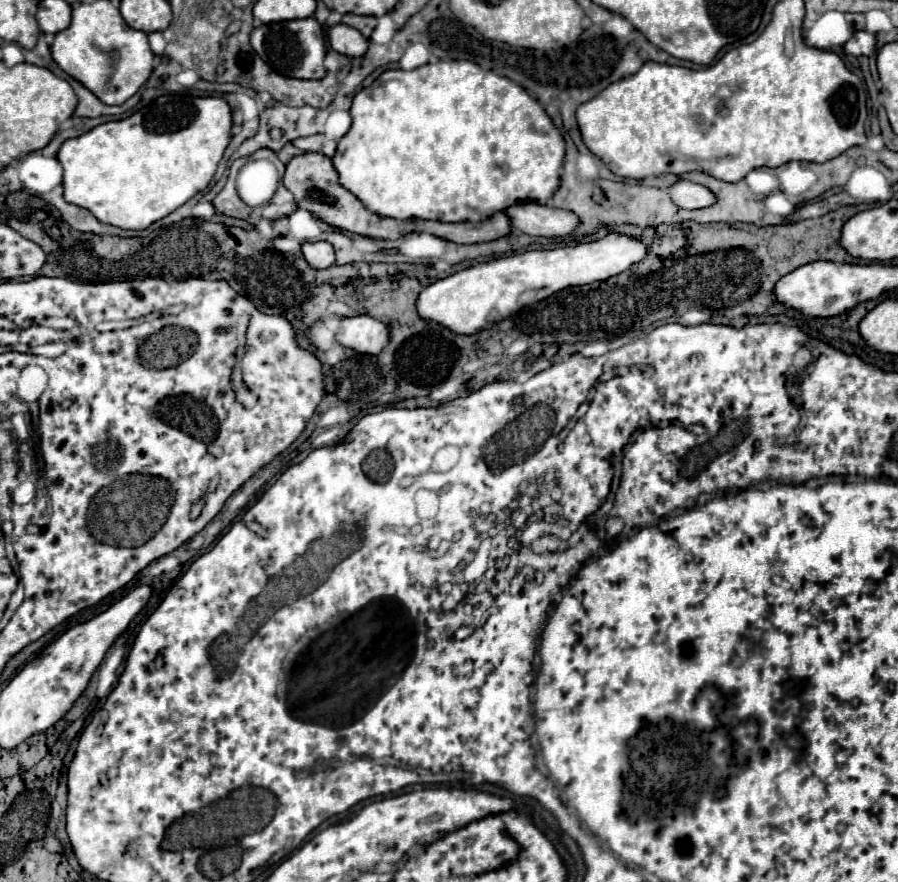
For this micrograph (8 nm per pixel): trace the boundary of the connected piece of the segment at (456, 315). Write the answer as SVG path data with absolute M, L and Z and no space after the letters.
M607 233L603 239L591 243L577 243L571 247L557 247L549 251L525 251L509 257L497 257L485 263L477 263L451 277L439 279L429 285L417 299L417 311L423 319L441 323L453 333L471 335L475 331L487 329L493 323L533 305L549 295L593 281L605 281L633 263L641 261L649 253L649 245L625 233Z

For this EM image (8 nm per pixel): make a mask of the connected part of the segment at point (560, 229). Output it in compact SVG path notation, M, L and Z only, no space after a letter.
M517 203L505 213L509 215L513 231L537 237L571 235L579 223L575 213L541 203Z

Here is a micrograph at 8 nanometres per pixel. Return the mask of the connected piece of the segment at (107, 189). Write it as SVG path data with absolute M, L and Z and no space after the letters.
M169 95L169 103L165 105L137 111L127 119L109 121L75 139L67 139L57 155L65 169L65 201L89 209L101 223L131 231L147 229L209 185L231 141L231 127L231 107L225 99Z

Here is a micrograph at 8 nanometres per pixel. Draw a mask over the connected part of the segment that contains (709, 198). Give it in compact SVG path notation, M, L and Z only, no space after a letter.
M685 179L673 183L669 187L669 195L673 203L683 209L701 209L701 207L709 207L715 203L715 195L707 187L685 181Z

